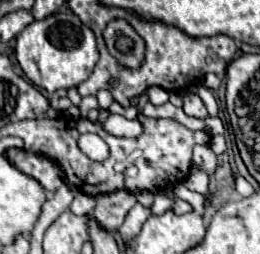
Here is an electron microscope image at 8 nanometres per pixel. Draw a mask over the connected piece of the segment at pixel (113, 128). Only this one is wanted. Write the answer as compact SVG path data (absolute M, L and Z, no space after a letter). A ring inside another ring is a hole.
M109 115L109 119L105 121L103 127L111 135L119 135L119 137L137 137L143 133L143 127L139 121L129 121L121 115Z

